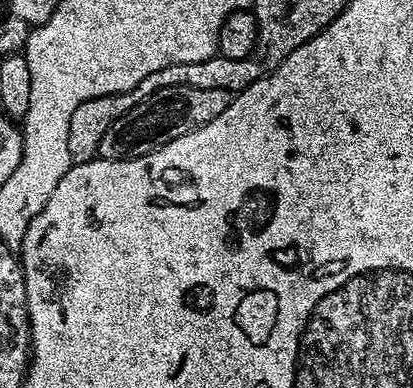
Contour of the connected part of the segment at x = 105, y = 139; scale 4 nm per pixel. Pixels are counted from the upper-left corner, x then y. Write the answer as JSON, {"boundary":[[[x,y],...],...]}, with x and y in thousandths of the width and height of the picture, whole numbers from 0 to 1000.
{"boundary":[[[431,219],[429,224],[395,224],[358,245],[324,281],[315,281],[247,351],[242,366],[245,410],[322,410],[344,405],[412,363],[421,353],[441,353],[489,322],[499,312],[518,312],[547,271],[557,271],[564,237],[538,229],[470,229],[460,219]]]}

